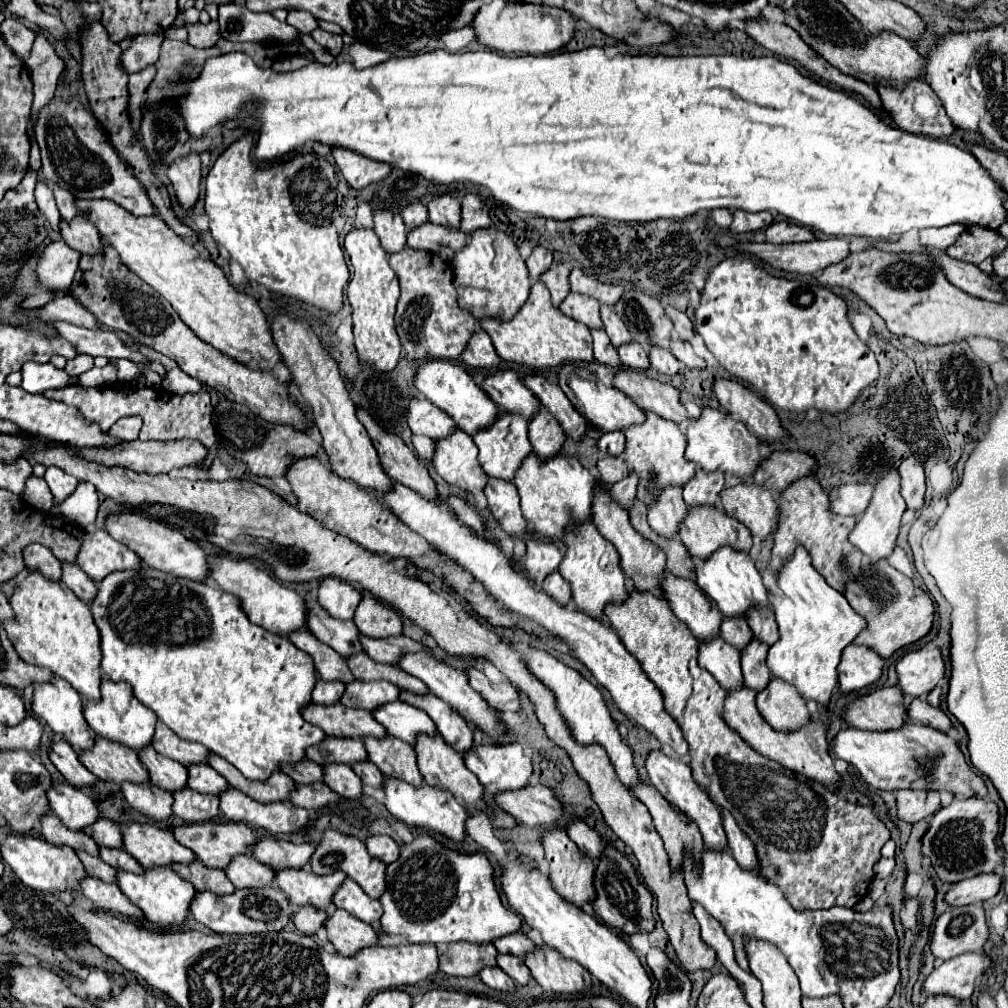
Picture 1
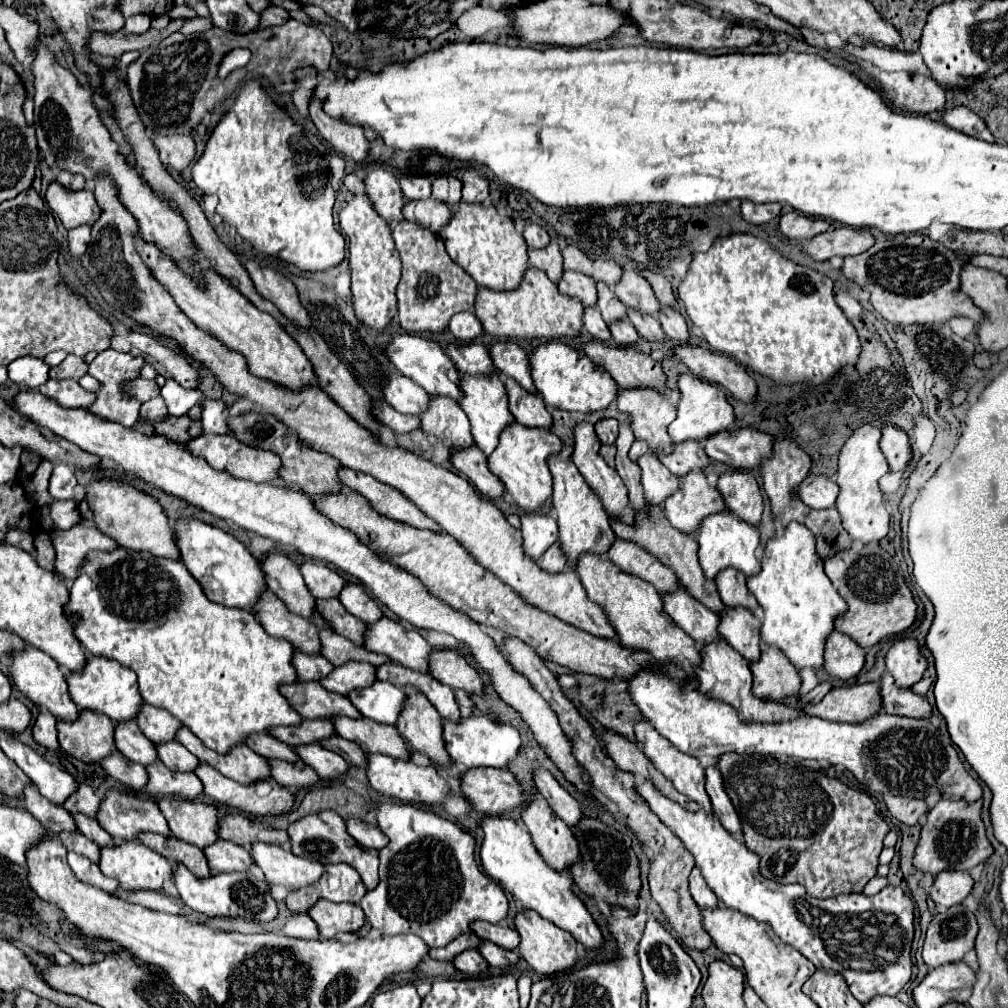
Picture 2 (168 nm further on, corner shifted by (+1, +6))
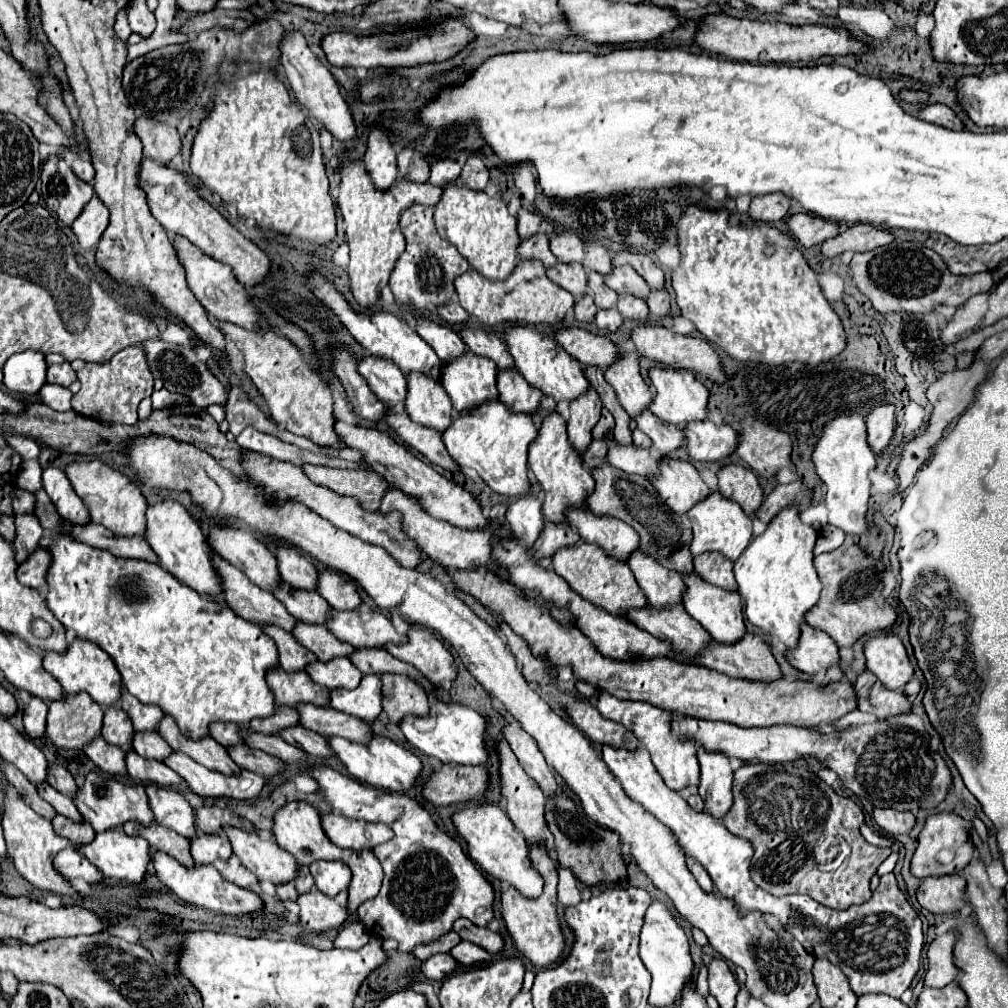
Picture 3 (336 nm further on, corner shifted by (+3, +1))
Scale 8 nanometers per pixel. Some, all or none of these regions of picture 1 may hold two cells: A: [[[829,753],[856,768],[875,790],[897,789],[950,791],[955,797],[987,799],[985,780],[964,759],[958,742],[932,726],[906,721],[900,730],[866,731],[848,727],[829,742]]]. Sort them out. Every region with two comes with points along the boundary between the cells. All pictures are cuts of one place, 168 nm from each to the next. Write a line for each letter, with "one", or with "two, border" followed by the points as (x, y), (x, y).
A: one

